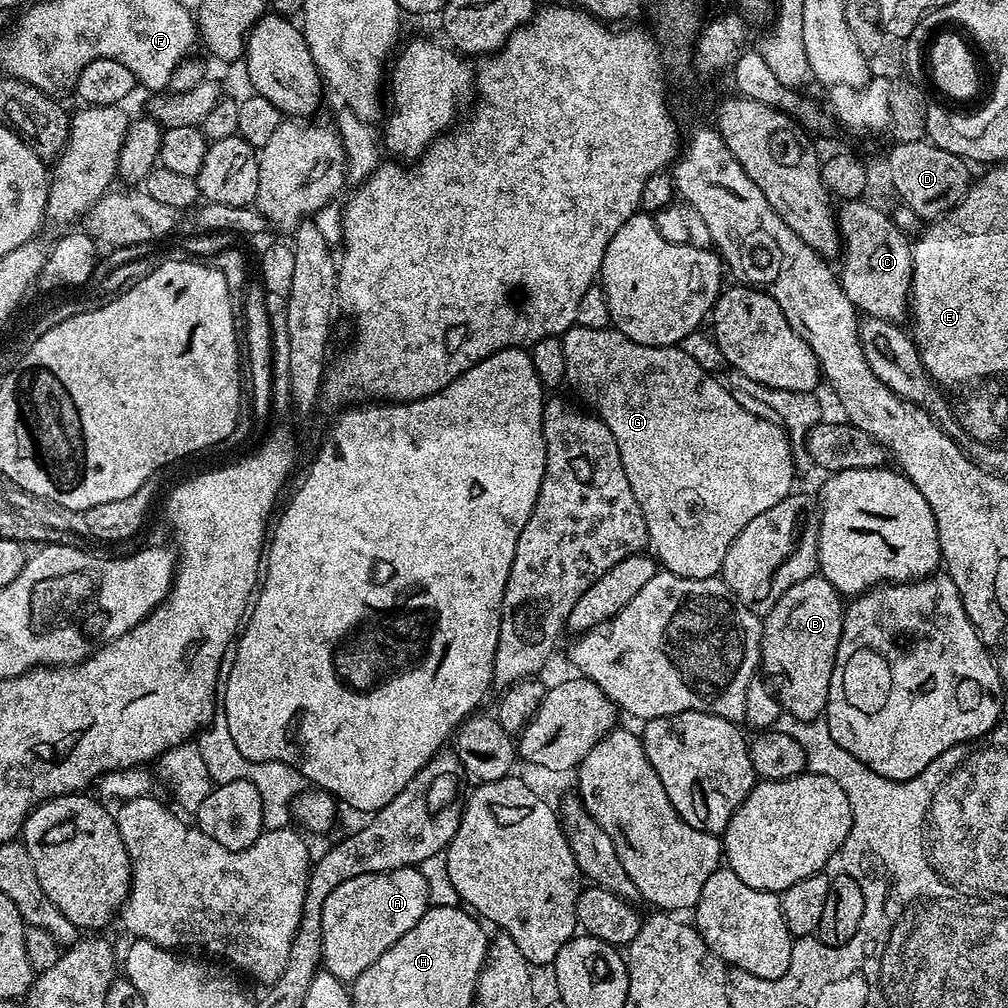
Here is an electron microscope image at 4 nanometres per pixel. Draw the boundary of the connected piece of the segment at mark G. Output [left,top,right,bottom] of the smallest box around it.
[560,326,796,580]

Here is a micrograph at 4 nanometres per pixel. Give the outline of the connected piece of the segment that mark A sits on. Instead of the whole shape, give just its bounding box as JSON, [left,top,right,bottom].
[322,866,429,980]

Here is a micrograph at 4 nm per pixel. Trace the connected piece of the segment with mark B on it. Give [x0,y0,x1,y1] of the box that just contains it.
[760,574,845,720]

